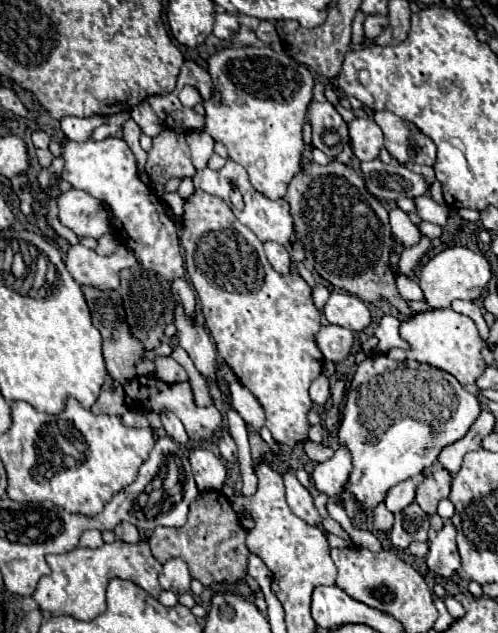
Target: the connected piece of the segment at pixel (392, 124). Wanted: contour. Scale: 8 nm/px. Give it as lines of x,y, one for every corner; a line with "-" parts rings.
376,112
374,122
384,132
384,146
398,162
414,162
424,166
436,164
436,144
420,132
412,122
396,116
394,112

